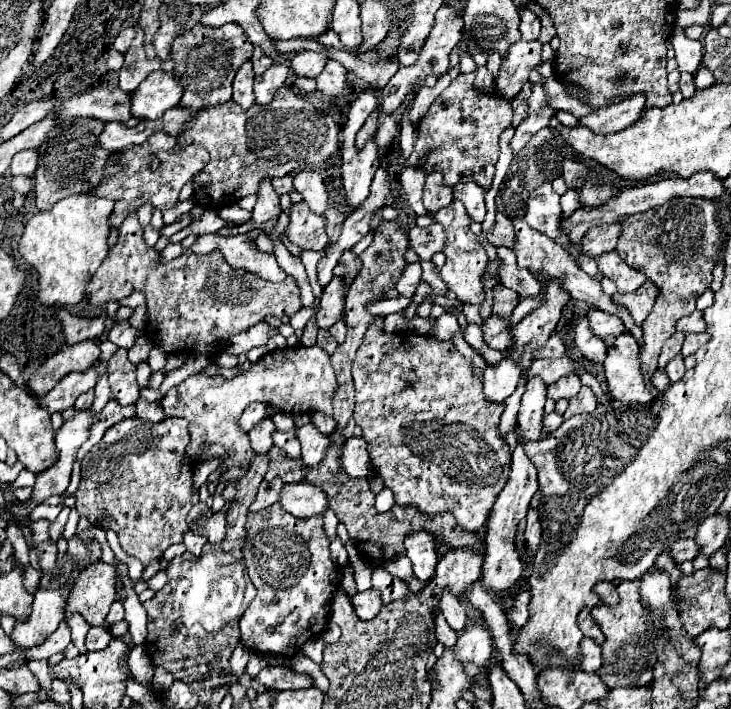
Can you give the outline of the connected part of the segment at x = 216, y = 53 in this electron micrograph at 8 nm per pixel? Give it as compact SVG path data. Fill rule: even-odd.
M237 23L223 27L195 25L191 31L185 31L173 41L171 59L175 61L175 77L183 85L185 93L179 107L185 109L203 109L217 107L231 99L231 83L239 67L249 61L253 55L253 43L247 39L245 31Z

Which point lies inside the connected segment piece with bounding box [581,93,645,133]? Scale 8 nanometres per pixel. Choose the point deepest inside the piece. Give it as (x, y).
(616, 117)

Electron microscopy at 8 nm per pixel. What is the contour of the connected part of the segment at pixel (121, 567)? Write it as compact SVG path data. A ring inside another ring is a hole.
M117 563L117 573L123 575L123 595L125 595L125 621L129 623L129 633L133 637L133 643L139 645L147 639L147 613L137 597L137 593L133 591L133 583L127 577L127 565L125 563Z

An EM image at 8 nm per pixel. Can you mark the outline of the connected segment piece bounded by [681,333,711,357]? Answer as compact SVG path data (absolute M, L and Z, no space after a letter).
M689 333L685 335L685 343L683 343L683 349L681 353L687 357L687 355L693 355L701 345L705 345L707 341L711 339L711 335L707 333Z

